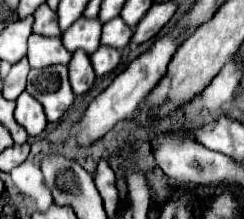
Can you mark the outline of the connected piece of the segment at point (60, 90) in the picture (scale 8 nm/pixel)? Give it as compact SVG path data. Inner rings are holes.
M51 65L43 69L31 69L27 91L31 97L35 97L47 115L47 121L57 121L73 103L75 95L67 79L67 67L65 65Z

